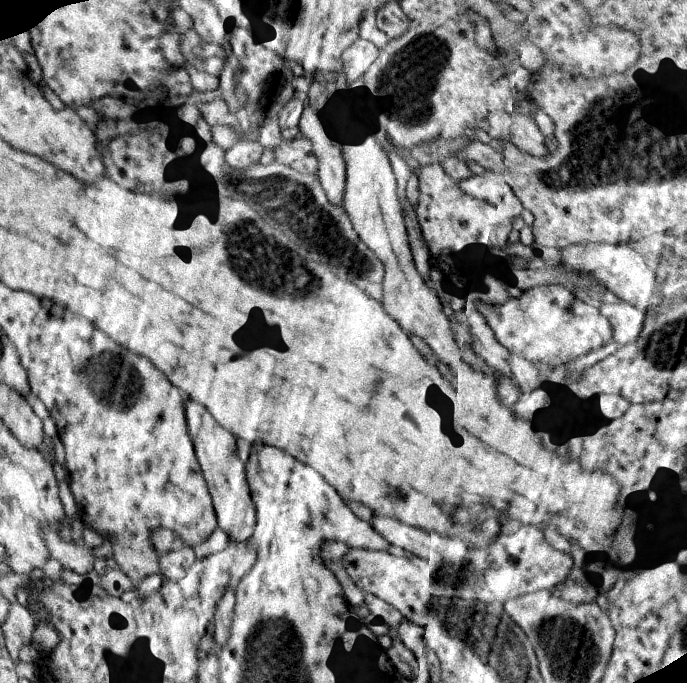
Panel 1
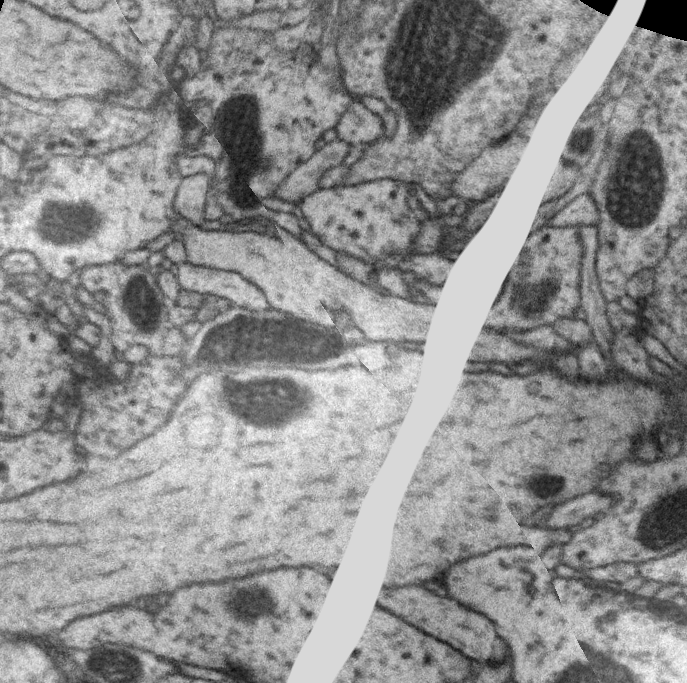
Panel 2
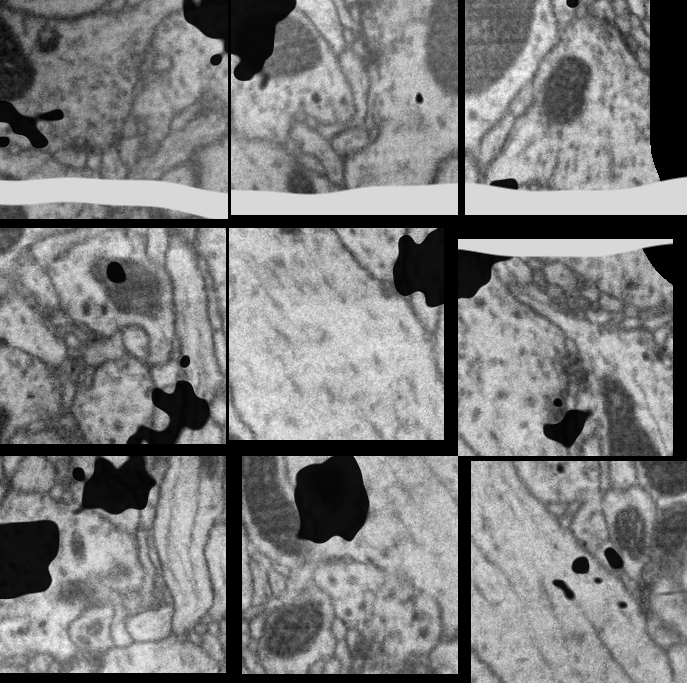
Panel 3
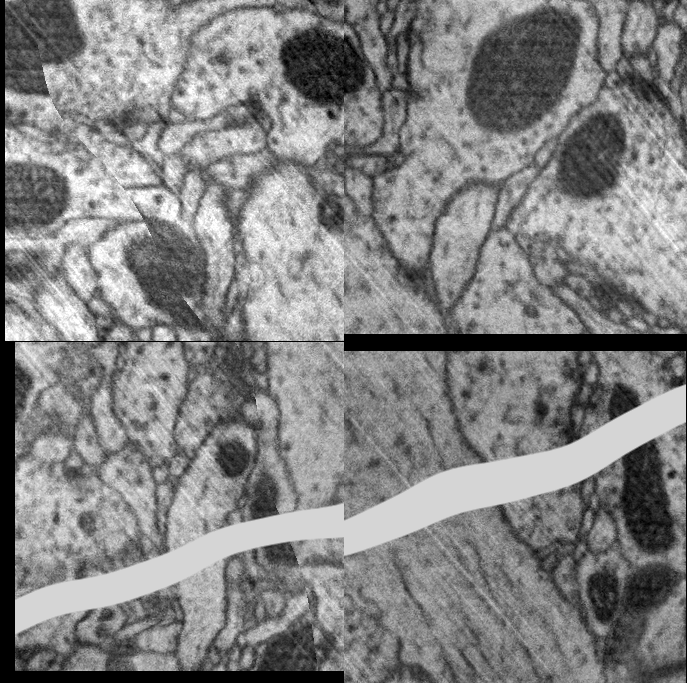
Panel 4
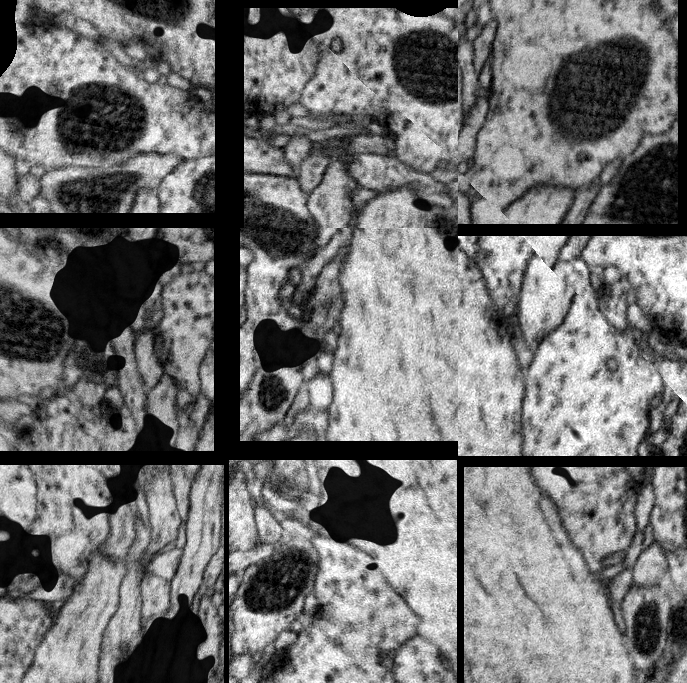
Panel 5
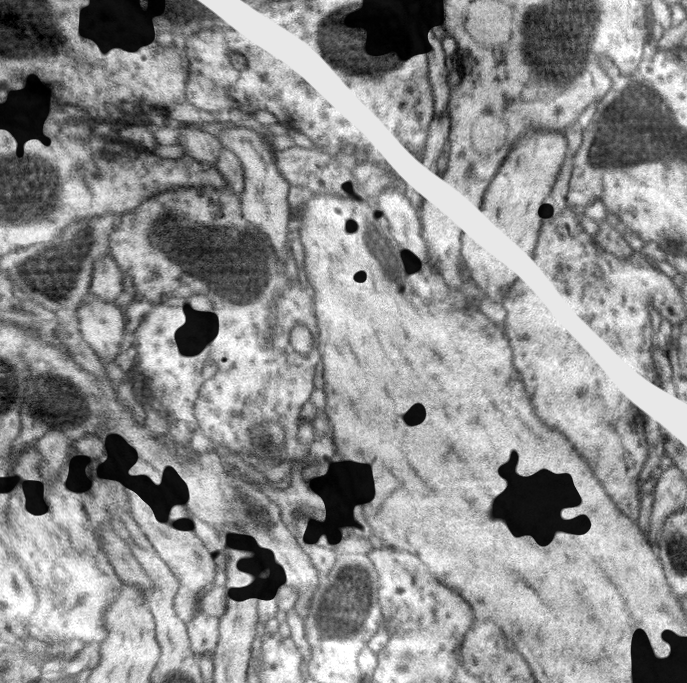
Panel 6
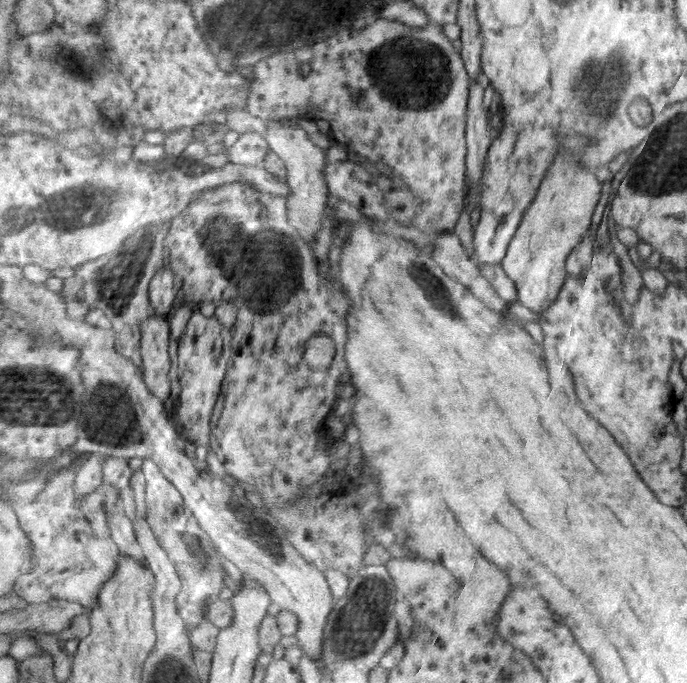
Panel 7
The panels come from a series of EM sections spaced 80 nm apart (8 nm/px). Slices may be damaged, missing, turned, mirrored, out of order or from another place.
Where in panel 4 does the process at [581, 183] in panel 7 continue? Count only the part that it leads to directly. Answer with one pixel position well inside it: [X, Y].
[469, 219]

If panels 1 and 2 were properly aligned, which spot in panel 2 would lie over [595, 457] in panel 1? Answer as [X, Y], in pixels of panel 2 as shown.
[674, 337]

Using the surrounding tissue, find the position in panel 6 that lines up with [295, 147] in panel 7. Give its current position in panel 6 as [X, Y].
[241, 137]

